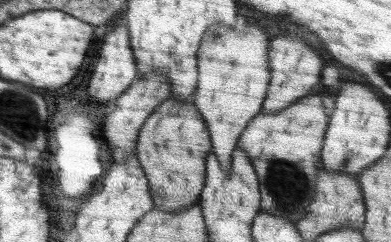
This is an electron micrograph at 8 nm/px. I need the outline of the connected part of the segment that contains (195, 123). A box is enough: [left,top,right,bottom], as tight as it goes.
[135,99,211,213]

